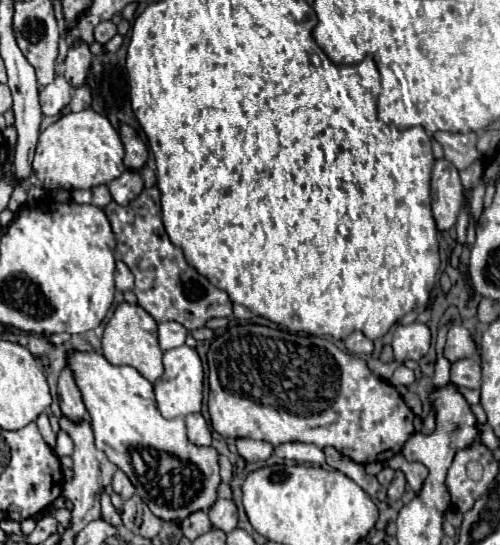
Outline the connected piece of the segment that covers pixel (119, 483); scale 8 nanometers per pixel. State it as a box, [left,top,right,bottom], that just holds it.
[112,470,134,500]

